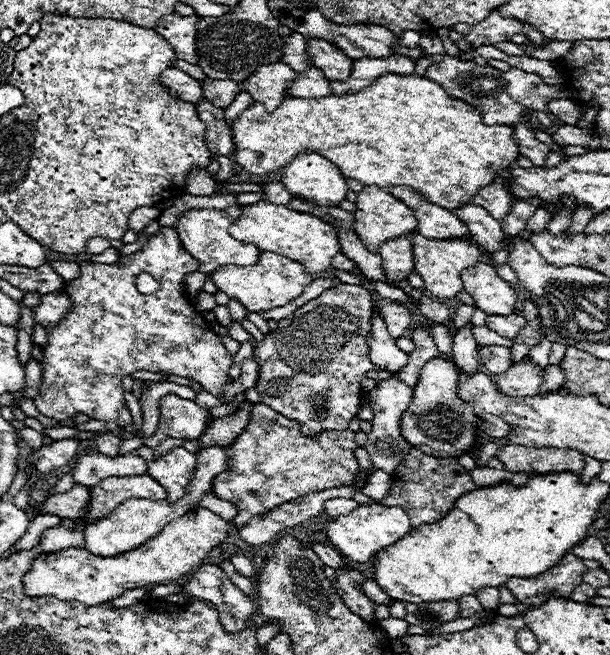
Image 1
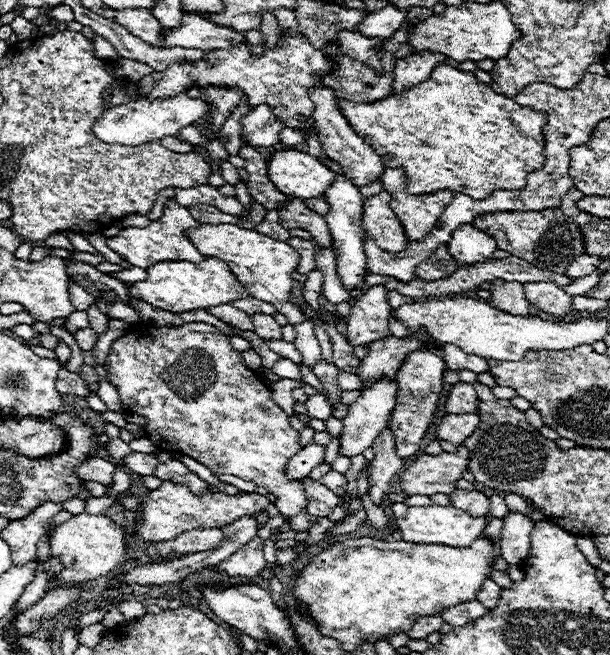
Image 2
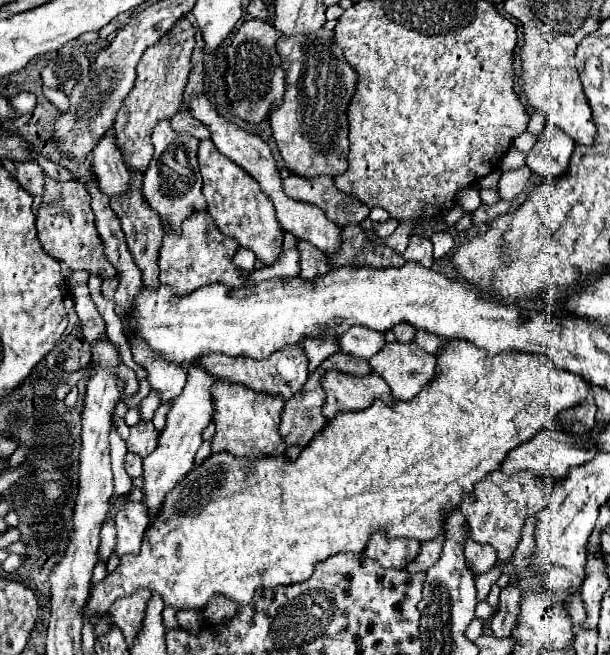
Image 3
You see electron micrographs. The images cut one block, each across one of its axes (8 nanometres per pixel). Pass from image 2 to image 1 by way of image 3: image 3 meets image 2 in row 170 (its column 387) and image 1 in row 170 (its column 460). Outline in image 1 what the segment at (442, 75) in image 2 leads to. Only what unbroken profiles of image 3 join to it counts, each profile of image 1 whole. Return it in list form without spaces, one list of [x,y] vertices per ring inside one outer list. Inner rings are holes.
[[[384,74],[352,96],[286,98],[272,114],[268,114],[260,102],[252,102],[232,122],[232,138],[236,144],[236,162],[250,174],[280,170],[288,166],[296,154],[312,150],[336,164],[346,178],[384,190],[388,190],[388,186],[410,186],[430,198],[432,204],[448,210],[468,204],[482,186],[492,184],[494,178],[520,156],[510,126],[486,126],[476,108],[450,98],[436,82],[422,76],[400,74]]]

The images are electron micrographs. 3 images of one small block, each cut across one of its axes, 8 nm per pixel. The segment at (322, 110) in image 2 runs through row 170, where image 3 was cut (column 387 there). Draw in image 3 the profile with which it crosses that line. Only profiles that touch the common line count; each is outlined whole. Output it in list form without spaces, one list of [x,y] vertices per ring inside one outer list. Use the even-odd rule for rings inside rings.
[[[386,344],[370,360],[372,372],[382,376],[396,400],[412,400],[432,378],[436,356],[418,348],[418,344]]]

